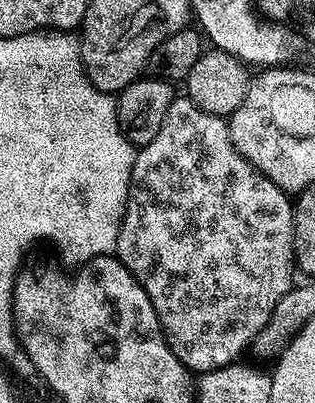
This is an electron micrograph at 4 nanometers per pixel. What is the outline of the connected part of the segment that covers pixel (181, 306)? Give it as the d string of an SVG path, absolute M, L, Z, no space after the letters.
M187 96L174 97L171 108L167 108L167 116L163 116L163 128L159 128L155 140L151 140L151 144L140 147L136 151L133 159L133 171L131 172L131 180L129 181L129 195L125 201L125 215L121 221L119 228L119 240L117 241L117 249L115 251L116 257L121 259L121 262L131 273L135 276L137 283L145 288L147 296L151 300L151 304L157 313L157 319L161 325L162 330L165 331L166 338L169 339L169 347L175 352L175 356L182 362L190 372L204 372L207 370L218 370L224 366L236 363L237 358L246 349L247 351L252 347L254 340L257 338L257 333L267 324L267 320L271 316L271 312L275 312L275 304L279 304L279 300L283 300L283 296L294 285L295 279L295 263L293 260L293 207L294 203L291 201L290 195L286 194L284 190L280 190L273 181L270 180L263 172L259 172L249 163L247 159L241 155L235 148L235 144L231 140L231 132L229 131L229 123L220 114L212 114L211 112L203 112L195 103Z

